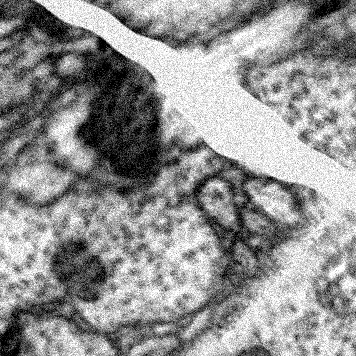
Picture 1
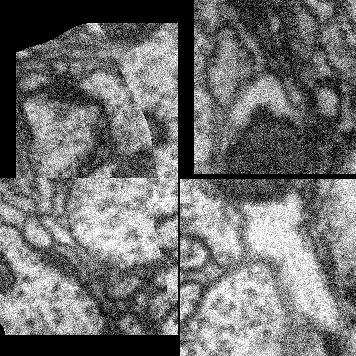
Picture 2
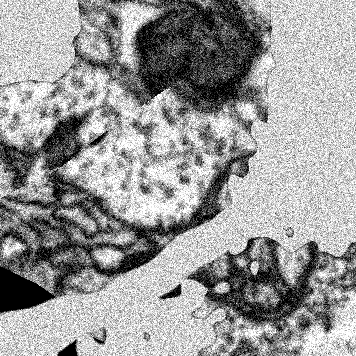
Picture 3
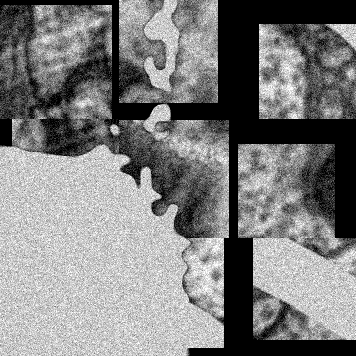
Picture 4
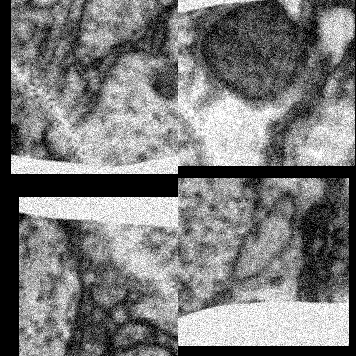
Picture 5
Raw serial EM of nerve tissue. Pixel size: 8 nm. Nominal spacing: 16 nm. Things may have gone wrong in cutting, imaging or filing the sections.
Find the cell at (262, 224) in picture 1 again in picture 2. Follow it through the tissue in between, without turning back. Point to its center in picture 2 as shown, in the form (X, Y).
(162, 302)

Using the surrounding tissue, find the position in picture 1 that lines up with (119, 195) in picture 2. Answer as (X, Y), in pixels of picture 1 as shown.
(148, 275)

